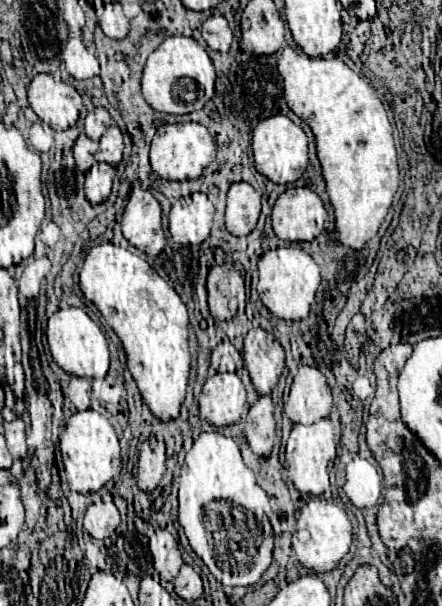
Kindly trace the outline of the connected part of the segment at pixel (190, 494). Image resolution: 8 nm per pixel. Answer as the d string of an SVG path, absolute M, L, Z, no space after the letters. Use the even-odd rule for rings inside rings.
M217 431L201 433L179 475L179 525L191 549L223 585L253 585L271 565L273 529L267 511L269 497L245 467L237 443Z

